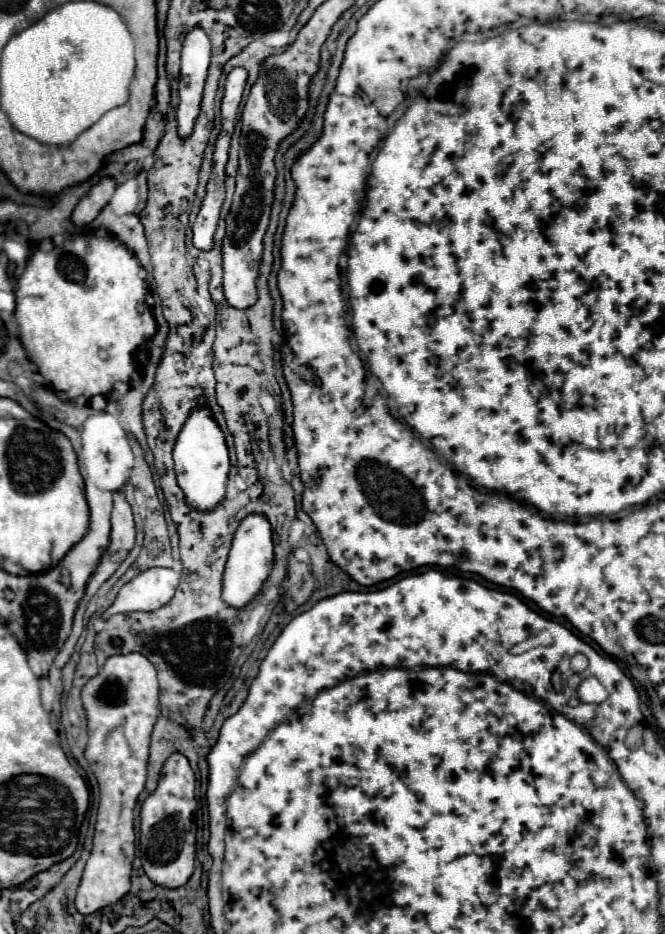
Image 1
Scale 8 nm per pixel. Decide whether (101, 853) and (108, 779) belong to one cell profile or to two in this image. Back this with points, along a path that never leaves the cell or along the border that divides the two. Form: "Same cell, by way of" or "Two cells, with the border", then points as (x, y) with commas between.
Same cell, by way of (99, 852), (105, 838)

